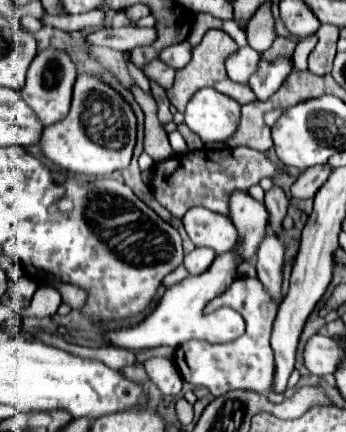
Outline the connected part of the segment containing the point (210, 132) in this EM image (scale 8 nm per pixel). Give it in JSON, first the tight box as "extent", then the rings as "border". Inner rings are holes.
{"extent":[184,88,240,142],"border":[[[202,88],[198,90],[188,106],[186,106],[186,112],[184,112],[184,124],[196,132],[202,142],[222,142],[226,140],[228,136],[234,134],[236,126],[238,126],[238,120],[240,120],[240,104],[232,98],[228,98],[226,94],[220,94],[218,90],[214,88]]]}

